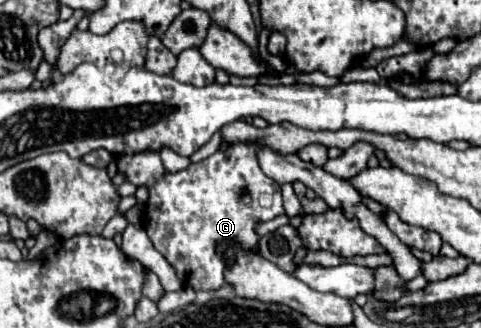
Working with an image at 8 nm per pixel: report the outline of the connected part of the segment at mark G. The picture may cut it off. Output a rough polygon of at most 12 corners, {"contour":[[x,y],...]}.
{"contour":[[253,142],[185,170],[121,156],[183,286],[219,290],[283,214]]}

